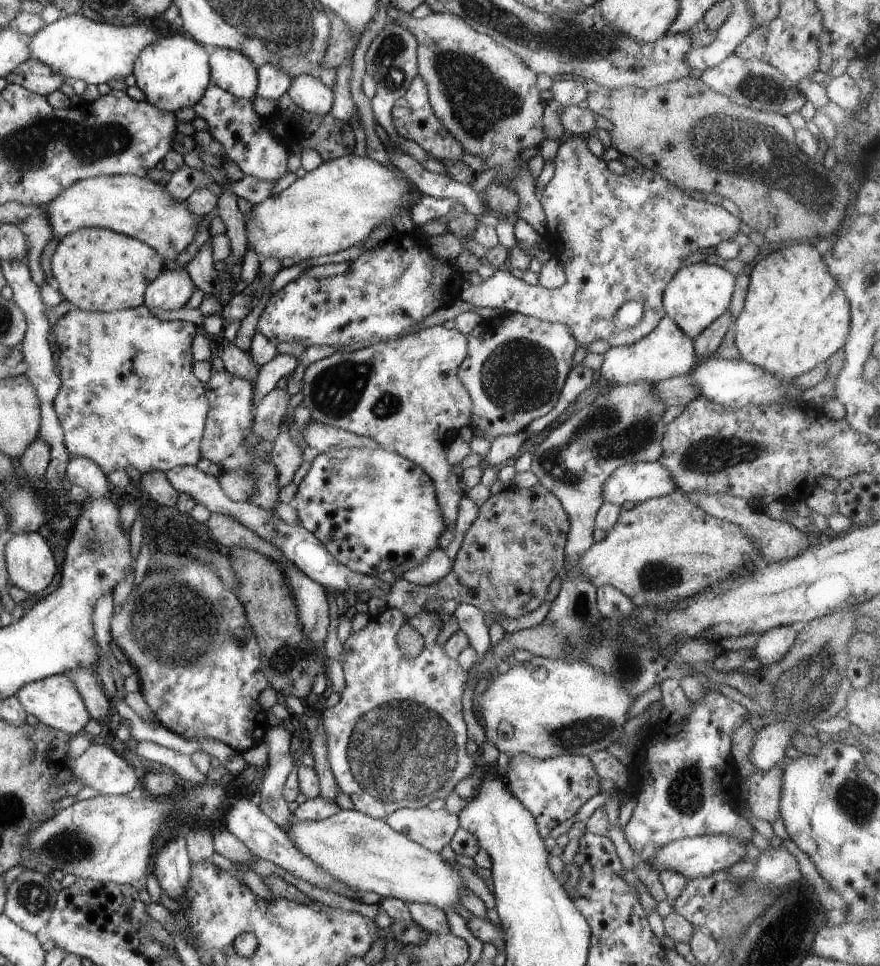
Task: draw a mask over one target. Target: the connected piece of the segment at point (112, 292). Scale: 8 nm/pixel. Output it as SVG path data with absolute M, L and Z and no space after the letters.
M96 227L81 228L62 237L50 266L65 300L80 310L101 313L144 305L146 288L164 269L163 258L151 246Z

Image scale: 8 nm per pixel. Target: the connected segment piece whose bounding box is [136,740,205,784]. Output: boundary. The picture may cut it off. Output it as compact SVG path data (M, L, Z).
M144 740L137 744L136 753L139 757L166 765L174 772L176 778L180 777L185 784L196 784L205 779L202 772L192 763L189 754Z

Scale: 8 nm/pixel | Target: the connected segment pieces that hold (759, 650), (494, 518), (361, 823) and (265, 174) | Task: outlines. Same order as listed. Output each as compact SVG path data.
M801 624L774 627L761 634L756 647L753 648L762 666L779 661L796 640Z
M542 484L502 489L479 506L479 515L464 535L452 570L431 585L414 584L401 577L390 587L387 606L412 618L424 610L429 598L468 603L484 614L497 614L489 635L494 642L500 642L506 634L500 625L504 618L512 620L530 614L545 602L550 582L563 570L569 528L569 516L562 503Z
M340 809L334 816L328 817L327 819L320 819L318 821L301 821L294 817L293 814L289 819L289 827L284 827L282 830L288 835L288 838L293 841L295 845L297 845L298 850L300 850L304 856L310 857L317 865L322 867L324 872L329 872L336 880L344 881L349 887L362 890L362 892L376 892L376 894L379 894L385 898L400 898L400 900L403 900L404 903L417 902L433 904L442 910L446 910L448 908L452 908L452 910L454 910L456 907L458 907L458 905L462 906L458 896L458 890L460 890L460 886L466 887L466 885L463 878L458 875L459 866L455 865L452 868L449 863L442 859L440 853L432 852L431 850L424 848L422 845L411 841L405 834L396 832L393 828L390 828L390 825L385 821L385 819L375 819L369 817L368 815L362 814L360 811L356 811L355 809Z
M213 85L205 90L204 96L193 106L196 115L204 116L209 124L209 133L224 148L226 159L236 162L236 166L258 180L275 184L288 174L289 145L276 139L268 128L270 118L262 118L254 111L252 101L238 98L219 86Z

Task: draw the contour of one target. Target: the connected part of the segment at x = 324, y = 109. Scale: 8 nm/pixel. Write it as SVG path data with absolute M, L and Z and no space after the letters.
M298 75L287 93L296 106L315 115L328 114L335 99L334 91L312 75Z

